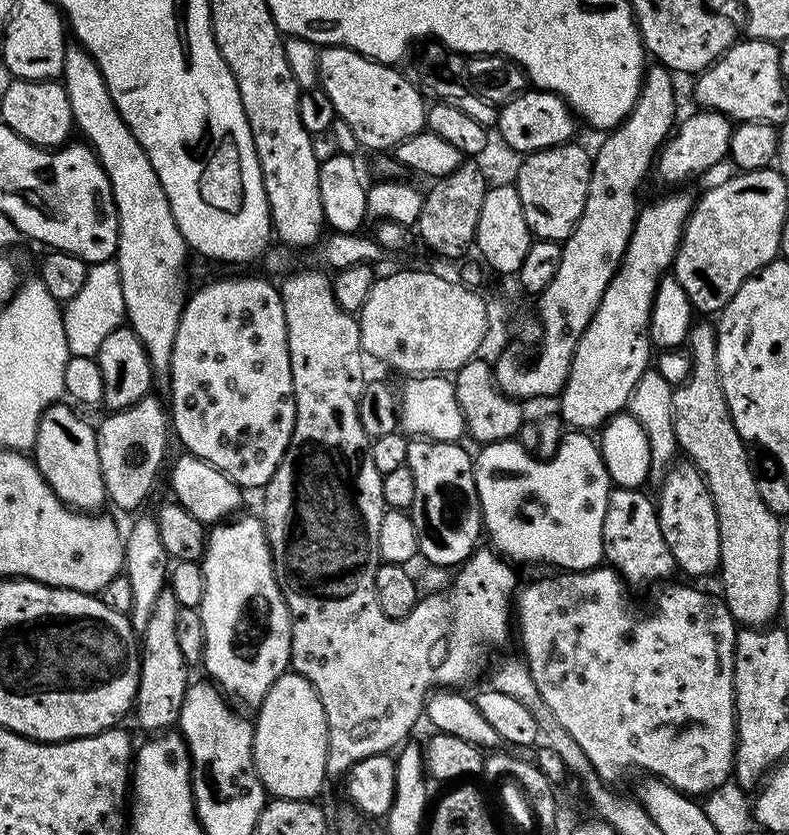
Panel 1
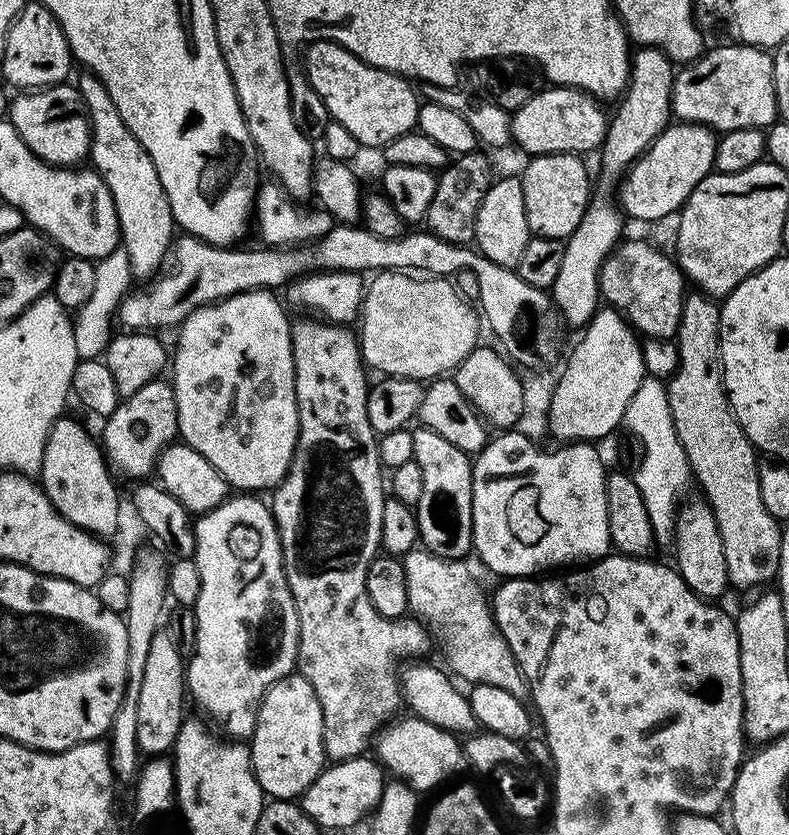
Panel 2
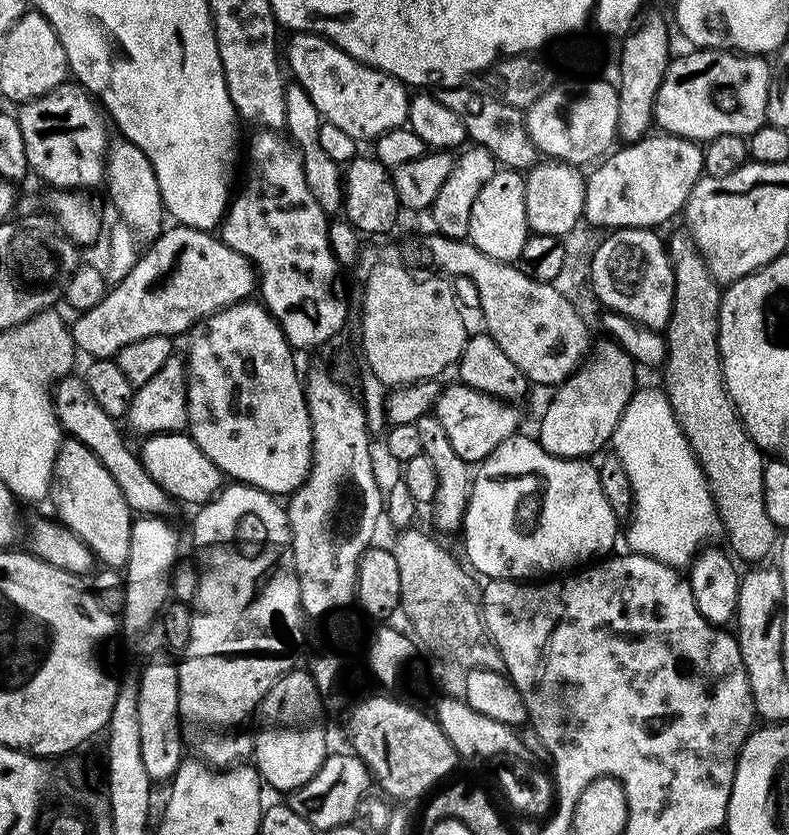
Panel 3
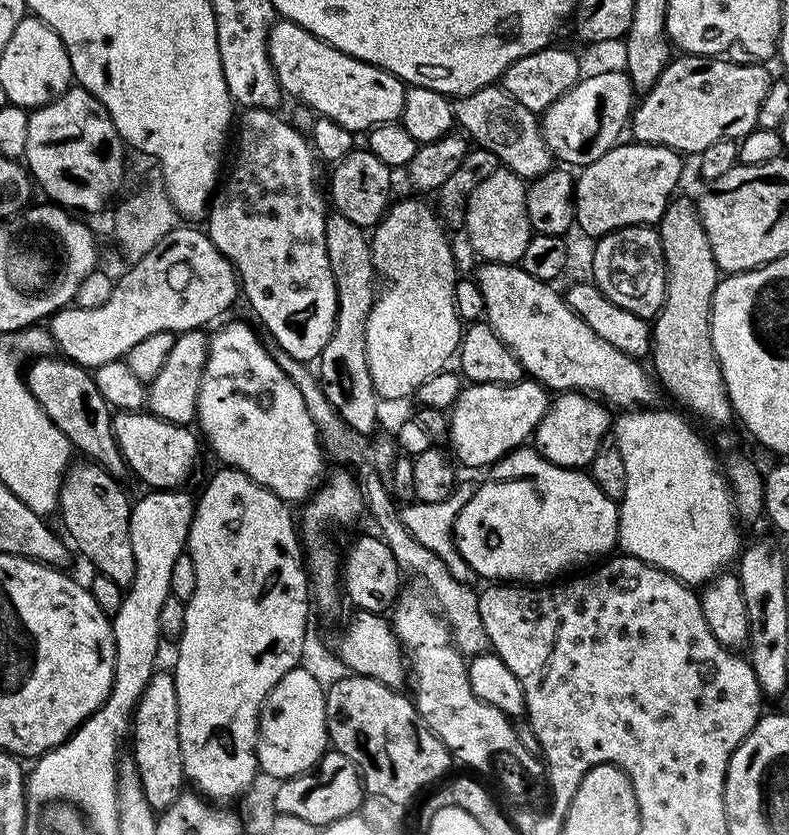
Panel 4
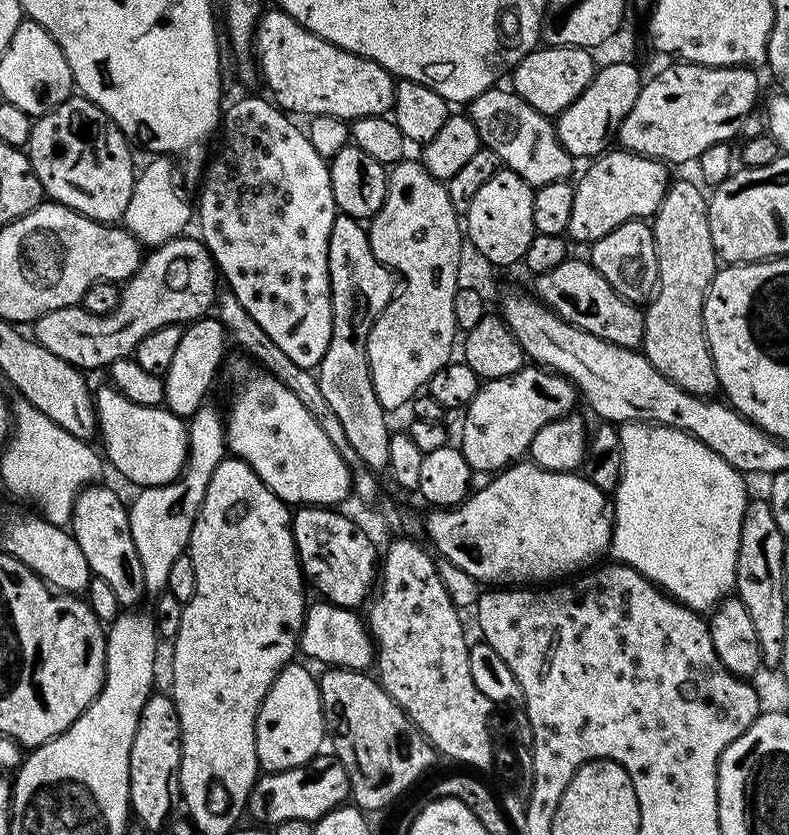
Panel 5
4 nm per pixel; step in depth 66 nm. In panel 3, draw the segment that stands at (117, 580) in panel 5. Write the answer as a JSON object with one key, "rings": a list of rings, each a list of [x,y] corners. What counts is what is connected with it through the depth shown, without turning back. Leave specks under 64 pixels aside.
{"rings":[[[68,438],[61,443],[52,470],[50,504],[56,507],[59,523],[69,528],[103,567],[120,570],[128,563],[134,513],[122,498],[118,482],[110,478],[110,470],[82,442]]]}

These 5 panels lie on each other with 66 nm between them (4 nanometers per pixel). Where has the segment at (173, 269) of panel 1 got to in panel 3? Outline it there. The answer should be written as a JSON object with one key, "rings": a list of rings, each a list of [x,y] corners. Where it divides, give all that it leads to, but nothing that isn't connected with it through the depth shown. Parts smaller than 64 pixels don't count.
{"rings":[[[116,138],[109,143],[106,157],[106,189],[112,204],[123,224],[135,234],[137,241],[151,242],[164,231],[166,213],[162,194],[158,190],[158,178],[154,174],[154,166],[150,166],[150,158],[134,146],[134,142]]]}

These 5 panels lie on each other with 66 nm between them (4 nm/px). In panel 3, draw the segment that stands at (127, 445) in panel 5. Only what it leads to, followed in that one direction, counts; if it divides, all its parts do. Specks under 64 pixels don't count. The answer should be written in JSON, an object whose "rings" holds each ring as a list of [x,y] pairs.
{"rings":[[[157,432],[155,436],[147,437],[144,444],[138,448],[140,461],[144,463],[144,469],[166,490],[173,501],[185,500],[191,506],[199,506],[208,503],[222,487],[222,473],[202,450],[193,442],[192,437],[184,432]]]}

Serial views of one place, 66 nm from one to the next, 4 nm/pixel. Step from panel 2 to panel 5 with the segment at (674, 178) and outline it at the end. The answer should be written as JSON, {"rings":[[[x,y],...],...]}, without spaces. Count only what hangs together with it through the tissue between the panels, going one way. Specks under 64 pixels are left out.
{"rings":[[[627,150],[607,151],[599,155],[588,165],[588,170],[575,183],[574,205],[570,214],[570,226],[567,235],[575,242],[591,244],[600,240],[610,231],[626,223],[628,220],[646,220],[654,216],[659,210],[662,198],[670,183],[669,167],[661,160],[650,159],[648,156],[639,156]]]}

